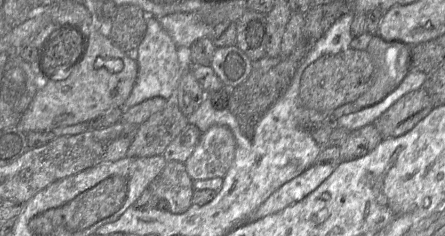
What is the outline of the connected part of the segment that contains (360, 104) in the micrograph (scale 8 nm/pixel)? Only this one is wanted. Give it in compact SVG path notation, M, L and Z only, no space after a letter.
M365 33L354 37L351 47L358 50L365 50L370 54L375 67L373 81L368 90L366 90L366 92L358 99L334 110L331 114L333 119L338 119L343 115L360 111L366 107L370 107L381 102L387 95L398 87L410 69L411 47L405 43L398 41L385 41L378 35Z

